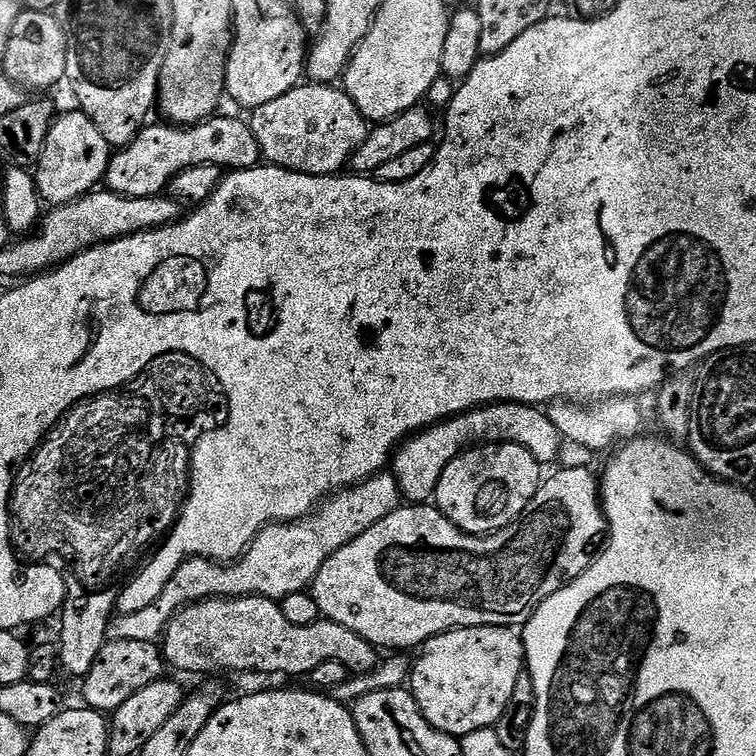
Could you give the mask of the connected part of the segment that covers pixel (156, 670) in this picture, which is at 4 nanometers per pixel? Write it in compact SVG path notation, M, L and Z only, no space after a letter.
M109 640L104 649L98 654L94 666L82 677L84 684L83 703L95 712L111 714L146 686L161 679L165 675L166 661L159 643L150 642L122 642Z

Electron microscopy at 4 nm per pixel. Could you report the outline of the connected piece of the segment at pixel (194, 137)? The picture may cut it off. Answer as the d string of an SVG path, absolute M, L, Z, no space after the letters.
M213 115L191 126L169 126L167 123L149 123L131 142L111 153L108 172L103 178L107 191L126 198L150 198L167 189L168 182L190 166L213 164L221 170L255 168L262 157L258 140L247 119Z

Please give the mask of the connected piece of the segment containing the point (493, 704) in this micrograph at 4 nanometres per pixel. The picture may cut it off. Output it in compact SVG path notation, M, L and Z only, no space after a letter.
M478 626L477 628L451 628L437 636L431 636L419 649L415 657L410 677L410 691L420 712L439 732L462 738L474 734L474 730L493 727L502 718L502 710L518 686L518 678L525 675L524 641L519 631L505 626Z

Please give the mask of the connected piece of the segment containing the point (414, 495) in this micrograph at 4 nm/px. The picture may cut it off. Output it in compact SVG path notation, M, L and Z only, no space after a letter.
M486 404L482 408L471 408L460 416L452 416L449 420L442 420L422 432L415 433L399 445L394 456L394 475L400 487L401 497L408 502L428 502L436 495L436 487L442 478L442 470L450 466L455 456L470 448L487 446L490 444L517 444L531 454L541 466L555 465L560 459L560 448L564 445L564 437L560 435L558 426L550 422L547 411L530 404Z

